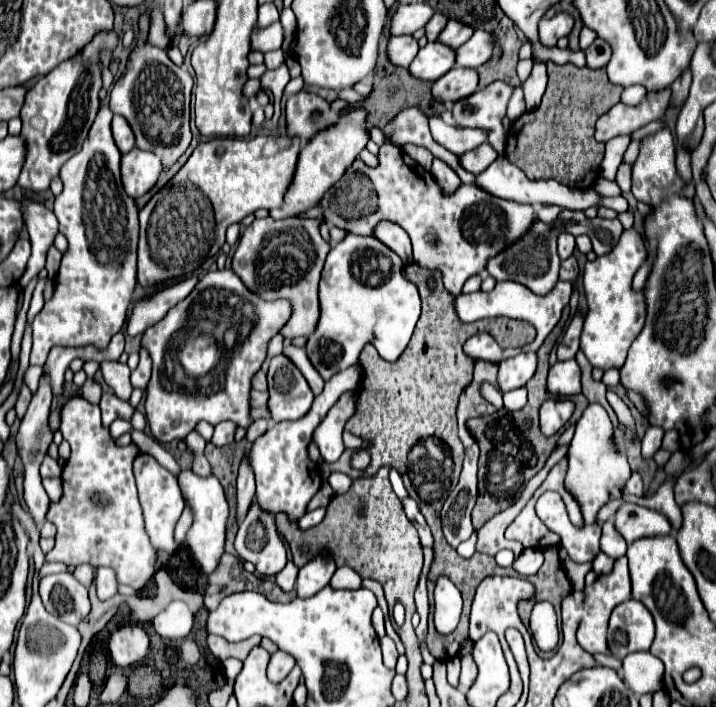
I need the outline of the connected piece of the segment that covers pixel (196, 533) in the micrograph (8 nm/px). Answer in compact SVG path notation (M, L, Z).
M181 471L179 485L183 491L185 501L191 503L195 519L187 533L187 545L193 557L199 561L203 573L213 573L225 553L225 533L227 533L227 519L229 519L229 503L223 491L223 485L217 477L199 477L193 471Z

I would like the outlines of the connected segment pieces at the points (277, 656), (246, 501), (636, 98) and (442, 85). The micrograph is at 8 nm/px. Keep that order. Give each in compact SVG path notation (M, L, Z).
M277 651L271 655L271 663L267 669L267 675L271 681L281 681L293 667L297 665L293 655L287 655L285 651Z
M243 457L241 465L239 465L239 477L237 477L237 515L239 515L239 521L247 513L249 505L253 501L253 495L255 495L255 475L253 475L249 459Z
M631 85L631 87L625 87L621 101L627 105L637 105L645 97L645 93L647 93L647 89L643 85Z
M455 67L447 71L441 79L433 83L433 97L437 101L443 101L445 105L451 105L455 99L463 99L477 91L479 85L479 73L475 69L467 67Z

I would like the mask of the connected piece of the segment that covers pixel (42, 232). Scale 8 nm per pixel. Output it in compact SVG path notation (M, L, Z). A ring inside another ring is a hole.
M23 199L23 203L25 203L25 215L27 215L27 231L31 237L31 257L23 277L19 279L19 285L27 287L27 283L33 277L37 277L41 269L45 269L47 251L49 247L53 247L53 241L59 233L59 223L55 219L55 213L49 211L45 205L27 201L27 199Z

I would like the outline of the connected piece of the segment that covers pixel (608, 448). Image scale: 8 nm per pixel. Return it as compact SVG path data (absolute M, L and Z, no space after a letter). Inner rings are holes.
M591 403L575 427L575 435L571 439L571 447L567 453L569 457L567 489L579 499L579 503L583 503L585 523L597 523L597 513L609 501L611 489L625 491L625 485L631 477L627 457L623 455L623 451L617 451L613 447L611 443L613 435L609 433L613 433L613 425L607 411L599 403Z

